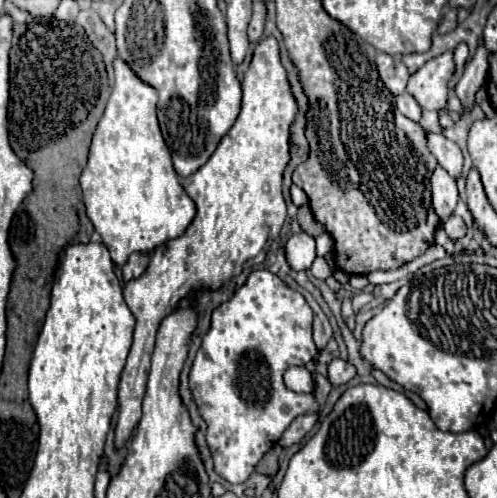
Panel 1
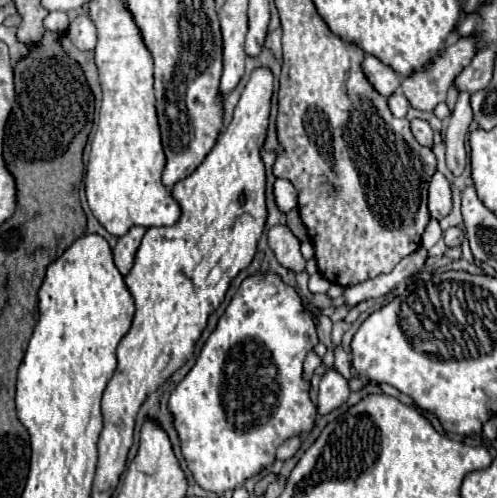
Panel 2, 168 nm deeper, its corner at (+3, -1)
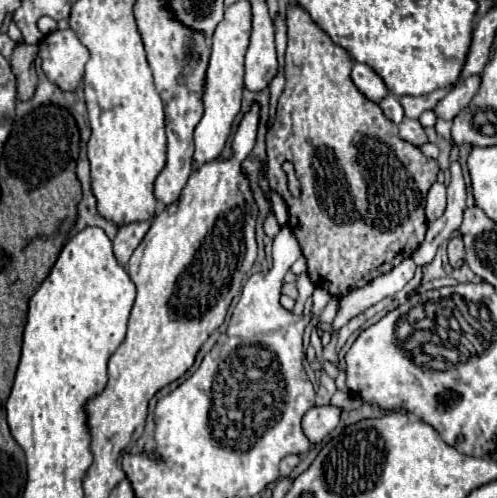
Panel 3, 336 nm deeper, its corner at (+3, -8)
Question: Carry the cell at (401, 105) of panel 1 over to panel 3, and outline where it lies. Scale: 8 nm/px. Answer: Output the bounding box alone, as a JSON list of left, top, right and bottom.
[379,94,403,124]

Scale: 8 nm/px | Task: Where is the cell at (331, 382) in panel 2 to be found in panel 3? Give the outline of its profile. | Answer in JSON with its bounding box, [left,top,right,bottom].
[303,406,341,444]

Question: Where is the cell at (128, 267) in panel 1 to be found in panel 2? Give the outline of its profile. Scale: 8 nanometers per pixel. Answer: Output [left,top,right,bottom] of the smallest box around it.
[113,227,145,277]

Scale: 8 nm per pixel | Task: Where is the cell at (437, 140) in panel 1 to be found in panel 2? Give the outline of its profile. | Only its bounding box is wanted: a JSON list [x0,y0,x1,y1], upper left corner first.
[411,119,433,149]

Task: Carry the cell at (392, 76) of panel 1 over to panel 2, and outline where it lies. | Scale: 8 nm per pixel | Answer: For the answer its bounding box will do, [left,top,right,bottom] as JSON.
[363,55,399,97]

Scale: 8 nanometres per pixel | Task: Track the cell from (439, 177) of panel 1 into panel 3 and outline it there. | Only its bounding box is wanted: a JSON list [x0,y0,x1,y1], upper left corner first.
[425,182,447,222]

